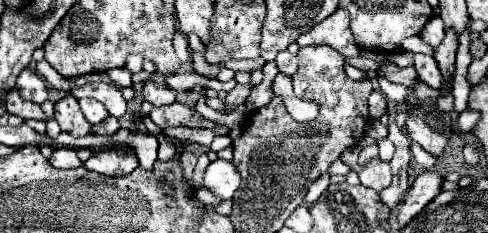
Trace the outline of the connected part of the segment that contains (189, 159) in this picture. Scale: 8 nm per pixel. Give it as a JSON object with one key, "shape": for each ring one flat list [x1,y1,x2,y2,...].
{"shape":[[183,154,183,156,181,156,181,170,183,170,183,178,185,178,187,182,191,180,191,172,193,172,193,168,195,168,195,164,197,164,195,154]]}

